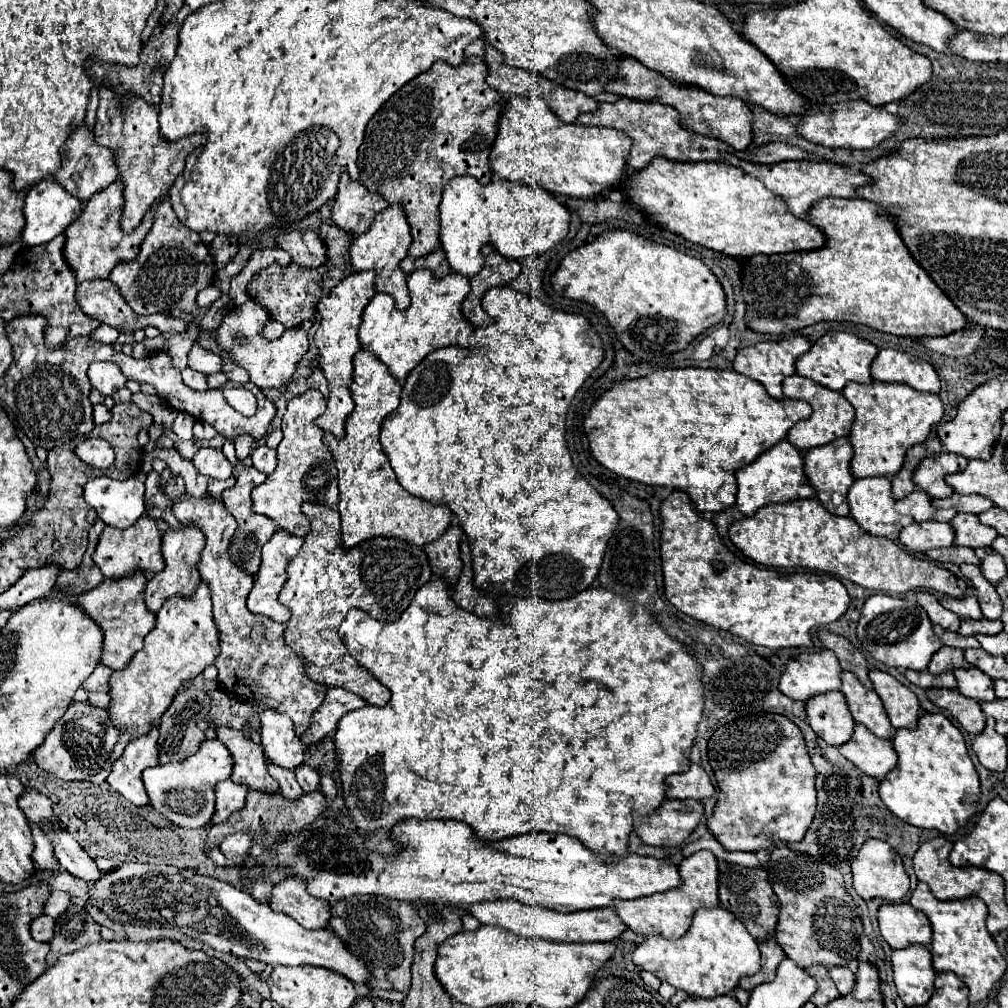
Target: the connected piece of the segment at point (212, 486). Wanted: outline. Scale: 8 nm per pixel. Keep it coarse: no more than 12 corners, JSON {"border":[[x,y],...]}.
{"border":[[210,478],[208,493],[221,499],[222,492],[232,487],[236,478],[226,480]]}

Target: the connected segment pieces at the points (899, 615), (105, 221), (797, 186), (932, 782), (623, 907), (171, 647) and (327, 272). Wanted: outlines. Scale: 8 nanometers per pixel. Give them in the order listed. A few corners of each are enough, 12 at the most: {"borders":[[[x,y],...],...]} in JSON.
{"borders":[[[875,593],[857,639],[887,667],[927,669],[943,645],[919,603]],[[125,183],[87,201],[65,231],[77,283],[109,277],[135,259],[157,205],[131,233],[121,229]],[[829,161],[727,163],[805,219],[825,197],[857,197],[869,175]],[[943,713],[899,729],[879,785],[905,823],[965,827],[979,775]],[[697,851],[681,885],[613,901],[639,935],[679,939],[699,907],[717,907],[717,859]],[[209,585],[173,595],[129,665],[109,715],[145,735],[185,679],[219,655]],[[321,223],[327,261],[311,269],[273,263],[249,297],[271,319],[315,321],[319,299],[347,275],[349,231]]]}

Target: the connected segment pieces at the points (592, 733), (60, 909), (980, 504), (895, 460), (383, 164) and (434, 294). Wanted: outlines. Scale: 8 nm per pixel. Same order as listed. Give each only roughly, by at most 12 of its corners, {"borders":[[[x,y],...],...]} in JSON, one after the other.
{"borders":[[[609,587],[393,623],[335,745],[347,813],[625,855],[703,667]],[[62,891],[50,895],[44,914],[57,919],[65,913],[70,897]],[[953,493],[933,499],[935,507],[955,507],[959,513],[983,513],[993,501],[981,495]],[[847,383],[855,479],[893,479],[945,413],[901,383]],[[467,57],[369,121],[359,179],[439,245],[441,187],[491,181],[505,97]],[[409,275],[411,305],[375,293],[361,347],[399,381],[439,347],[469,347],[469,279]]]}

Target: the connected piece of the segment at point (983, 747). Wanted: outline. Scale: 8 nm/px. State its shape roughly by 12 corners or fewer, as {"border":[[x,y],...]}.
{"border":[[995,719],[973,741],[983,767],[1007,769],[1007,741],[995,731]]}

